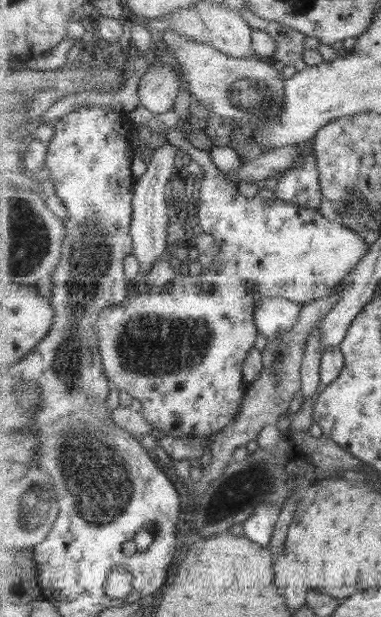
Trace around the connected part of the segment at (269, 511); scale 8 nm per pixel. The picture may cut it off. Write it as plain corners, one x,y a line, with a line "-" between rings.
261,502
252,513
252,517
242,523
244,535
269,548
278,524
280,508
271,502

